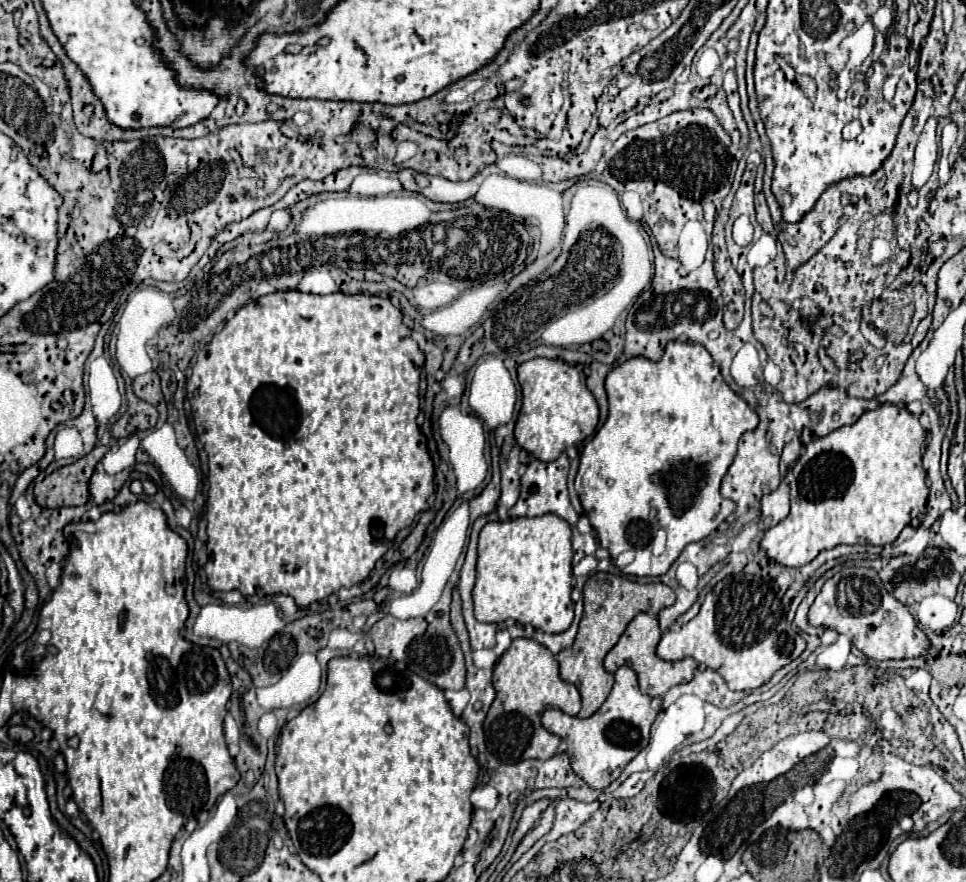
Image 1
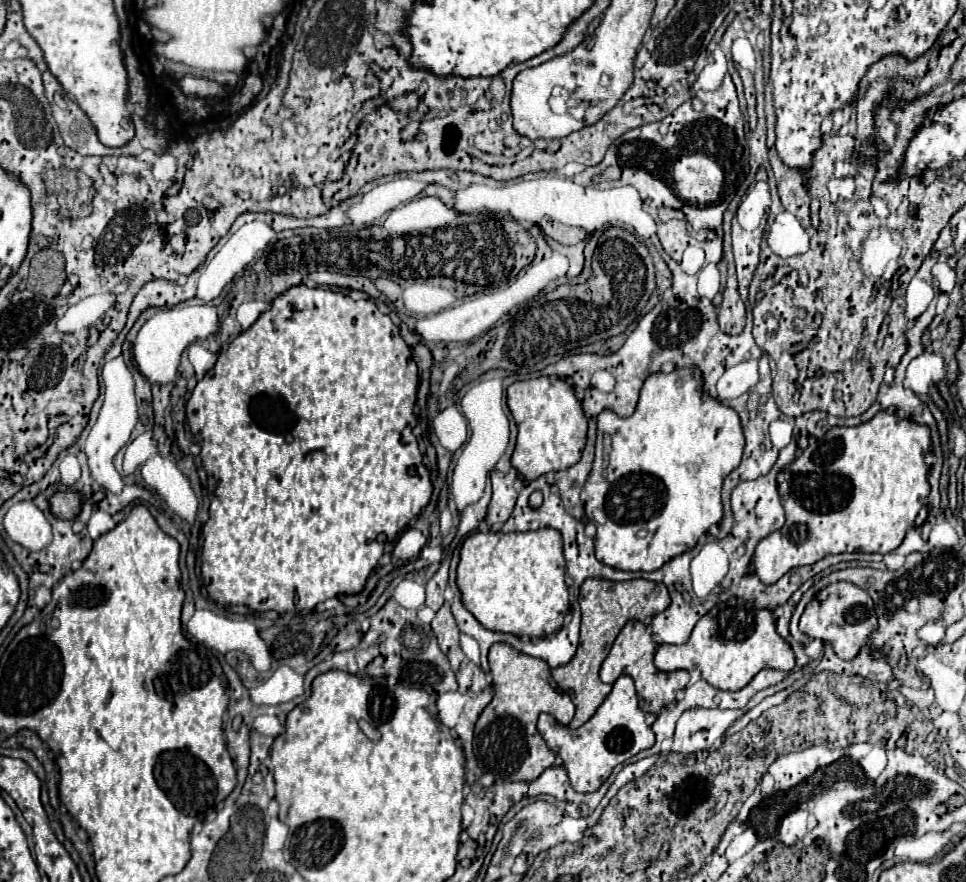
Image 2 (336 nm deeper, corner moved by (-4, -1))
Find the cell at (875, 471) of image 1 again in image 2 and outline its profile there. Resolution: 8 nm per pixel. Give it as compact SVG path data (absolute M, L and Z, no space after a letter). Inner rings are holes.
M880 411L876 413L870 421L858 425L858 427L832 427L822 439L812 439L810 445L802 451L800 457L796 457L782 473L782 479L780 479L780 485L778 485L778 491L780 491L780 497L782 497L782 505L786 509L786 523L782 529L770 533L768 537L764 537L758 545L756 545L756 553L754 553L754 567L756 567L756 575L760 577L762 583L770 585L770 583L776 583L784 573L788 573L790 569L794 567L802 567L802 565L812 565L816 561L820 561L822 557L830 555L830 553L854 553L854 551L862 551L862 553L890 553L894 551L908 529L914 527L914 519L918 515L918 511L922 509L922 505L926 505L926 497L930 493L930 485L928 485L928 465L924 461L926 453L930 451L932 443L930 443L930 429L926 425L918 425L910 419L900 419L896 415L890 415L886 411Z

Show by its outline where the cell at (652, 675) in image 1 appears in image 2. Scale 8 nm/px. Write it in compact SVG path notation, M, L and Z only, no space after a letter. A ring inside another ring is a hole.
M628 621L624 625L624 629L620 631L620 635L616 637L616 641L614 641L614 645L612 645L608 657L604 659L602 669L600 669L600 679L604 683L614 683L616 677L630 675L634 679L634 685L638 691L640 709L646 713L656 713L662 707L670 705L676 699L678 691L682 691L690 679L688 671L672 671L672 673L658 671L652 663L654 651L656 651L656 643L654 643L654 637L648 631L648 627L642 621Z

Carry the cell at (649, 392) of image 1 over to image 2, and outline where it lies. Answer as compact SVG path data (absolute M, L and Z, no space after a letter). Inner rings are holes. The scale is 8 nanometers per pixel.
M684 367L670 373L652 373L644 381L638 407L630 417L618 417L612 409L604 409L598 415L596 457L582 489L586 515L592 515L594 509L604 509L610 519L606 525L598 525L598 533L594 537L596 557L602 563L622 571L656 571L670 559L690 551L710 529L710 525L722 521L724 511L720 489L724 479L740 465L742 451L744 433L738 413L706 393L700 371ZM604 433L612 435L610 479L600 479ZM640 529L648 529L648 535L638 537Z

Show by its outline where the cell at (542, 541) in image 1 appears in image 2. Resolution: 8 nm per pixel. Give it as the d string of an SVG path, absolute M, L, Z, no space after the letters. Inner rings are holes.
M546 527L526 533L472 533L460 551L458 587L464 607L492 631L546 637L556 633L570 609L564 581L566 561L560 531Z

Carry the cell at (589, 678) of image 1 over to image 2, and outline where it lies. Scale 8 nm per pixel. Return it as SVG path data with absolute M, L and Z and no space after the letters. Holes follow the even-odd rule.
M586 579L580 587L580 607L582 607L582 629L580 629L580 645L576 655L570 663L552 669L552 677L556 685L568 693L576 705L576 715L570 721L570 729L578 729L584 725L596 709L602 705L602 701L612 691L612 685L606 685L600 681L598 671L602 661L606 659L616 635L630 619L644 621L660 611L664 611L670 605L670 595L664 583L654 583L646 579L632 579L632 581L606 581L606 579Z

